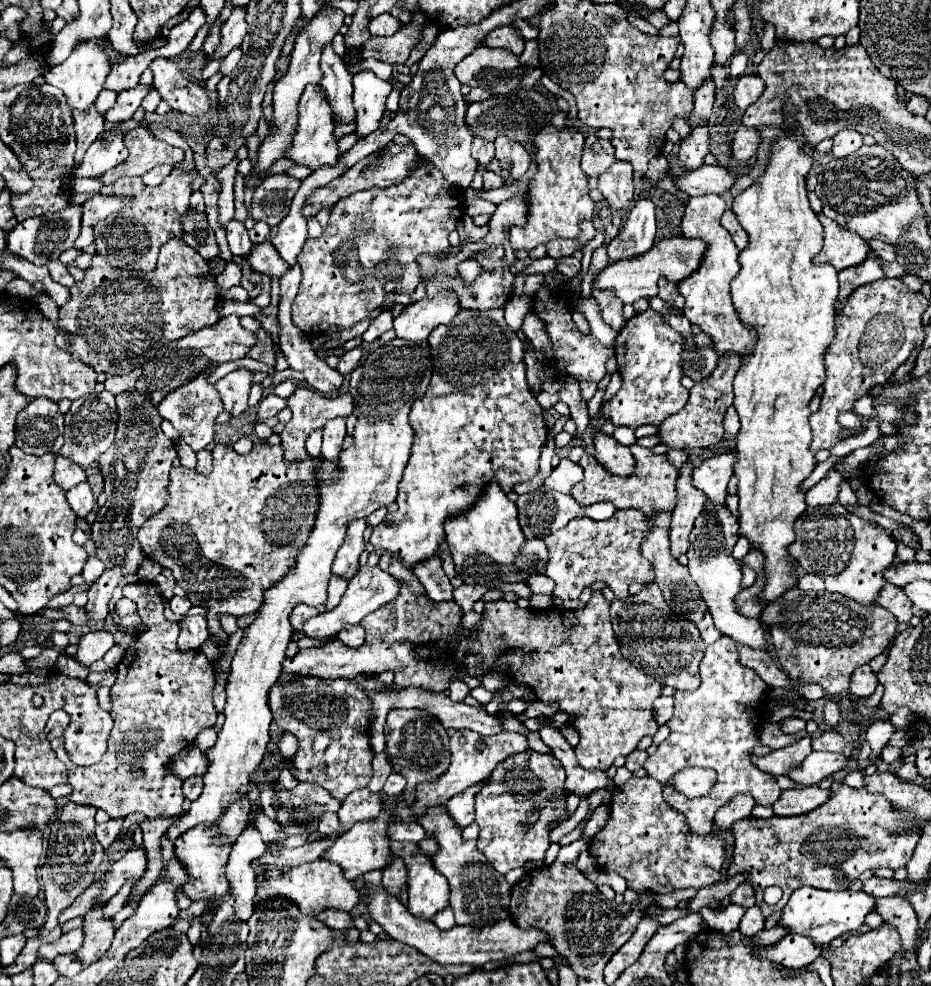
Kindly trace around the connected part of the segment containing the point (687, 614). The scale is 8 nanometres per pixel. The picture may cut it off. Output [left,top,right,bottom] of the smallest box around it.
[643,512,705,622]

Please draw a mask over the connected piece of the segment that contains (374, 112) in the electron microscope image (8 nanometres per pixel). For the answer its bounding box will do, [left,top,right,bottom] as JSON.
[353,70,391,138]

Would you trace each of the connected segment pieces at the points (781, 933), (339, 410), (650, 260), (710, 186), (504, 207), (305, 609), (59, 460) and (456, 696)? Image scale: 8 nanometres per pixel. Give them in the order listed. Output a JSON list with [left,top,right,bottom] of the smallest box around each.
[[753,927,787,946],[281,388,353,460],[593,236,707,304],[673,166,733,196],[485,194,527,246],[291,604,319,630],[53,454,87,490],[449,682,469,702]]

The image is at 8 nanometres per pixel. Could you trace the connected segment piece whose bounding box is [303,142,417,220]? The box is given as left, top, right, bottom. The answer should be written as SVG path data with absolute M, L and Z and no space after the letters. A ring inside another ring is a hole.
M391 142L387 148L383 148L383 150L375 152L375 154L371 154L371 156L367 156L367 158L363 158L363 160L359 160L359 162L357 162L353 168L349 168L341 178L335 178L335 180L331 180L331 184L327 184L327 186L323 186L323 188L317 188L317 190L307 198L307 202L305 202L305 206L303 206L303 216L309 220L309 218L317 216L323 208L335 206L335 202L339 202L339 200L345 198L345 196L351 196L351 194L357 192L357 190L365 190L365 188L373 188L373 186L385 188L385 186L391 186L391 184L401 182L403 178L409 176L409 170L411 170L415 158L417 158L417 152L415 152L413 144L409 144L409 146L399 146L399 144L393 144L393 142Z

